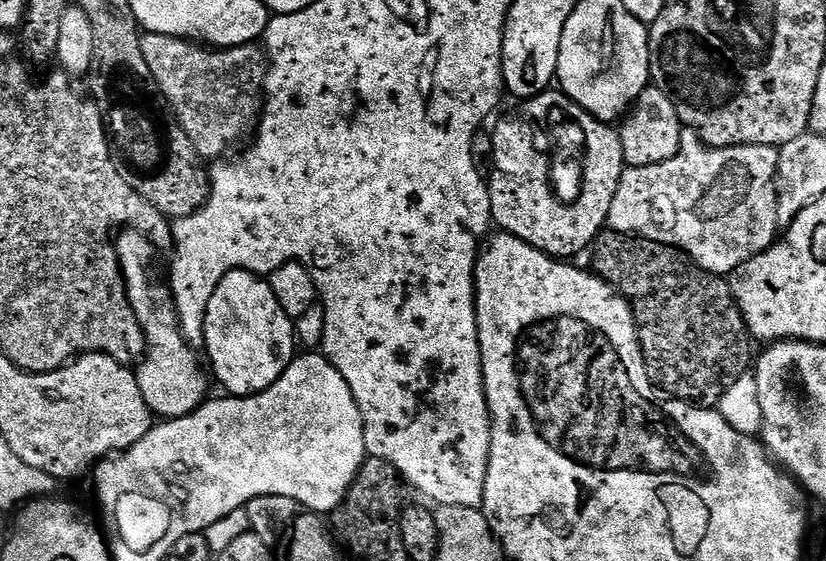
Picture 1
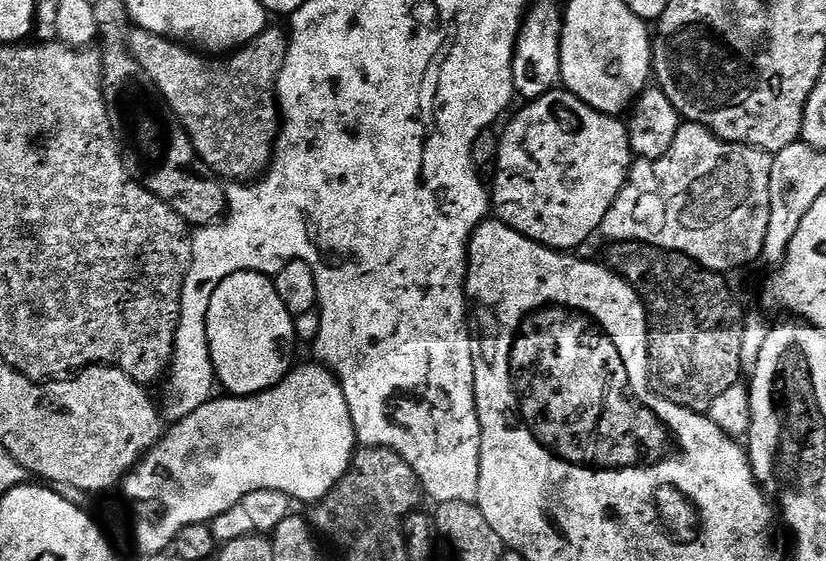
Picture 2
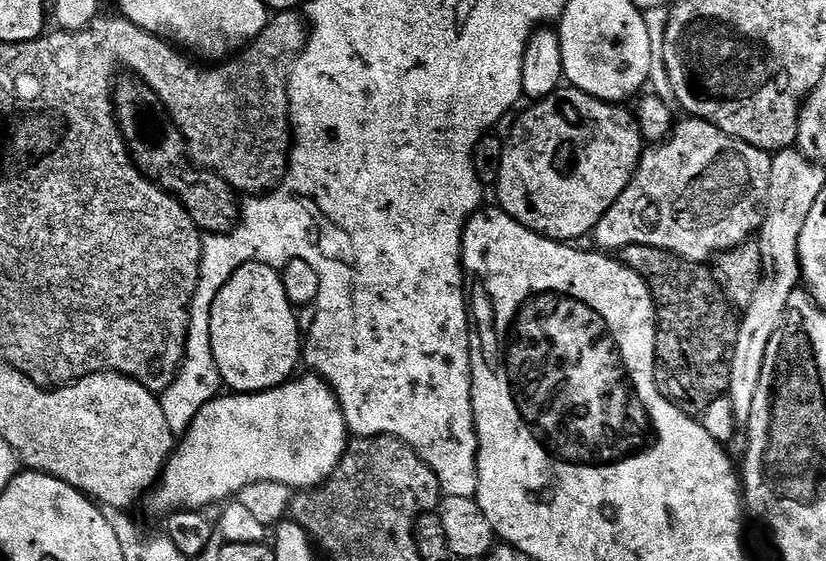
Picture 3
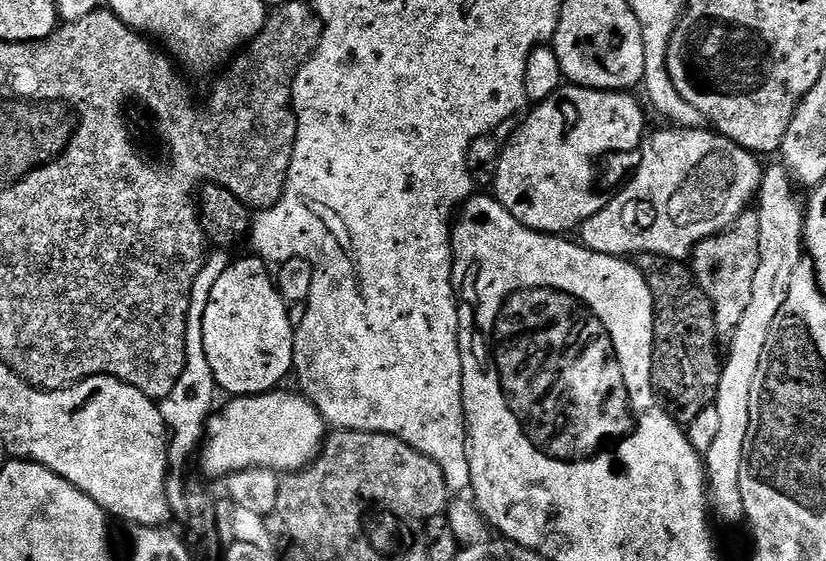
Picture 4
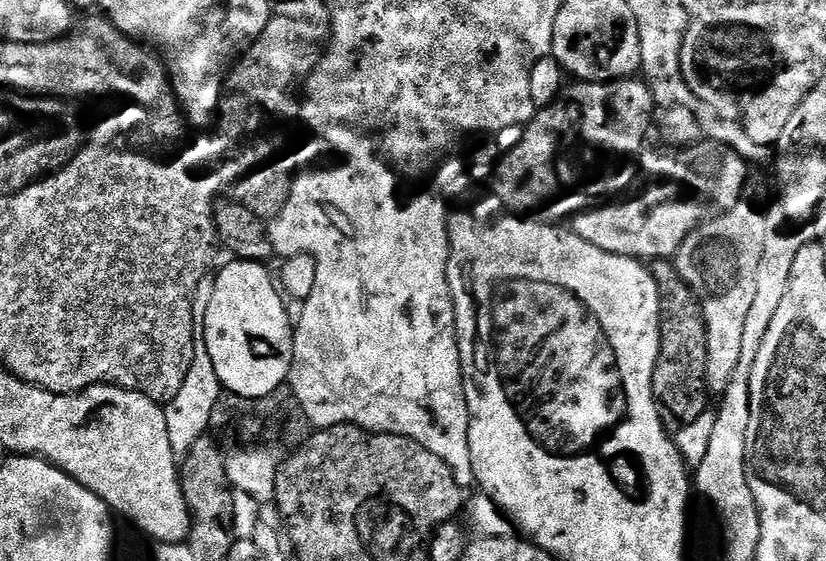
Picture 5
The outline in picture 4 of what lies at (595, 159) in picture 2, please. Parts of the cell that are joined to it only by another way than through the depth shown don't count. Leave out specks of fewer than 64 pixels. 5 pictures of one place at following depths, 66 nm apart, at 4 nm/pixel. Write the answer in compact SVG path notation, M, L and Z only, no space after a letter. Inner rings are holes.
M561 86L549 100L539 101L533 108L536 109L519 121L520 129L513 134L512 141L503 145L494 195L522 226L535 232L568 234L571 228L579 229L608 205L608 184L623 181L637 163L637 153L646 136L644 112L627 91L599 92L597 88L579 86Z

